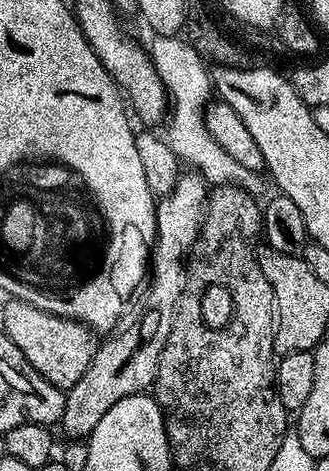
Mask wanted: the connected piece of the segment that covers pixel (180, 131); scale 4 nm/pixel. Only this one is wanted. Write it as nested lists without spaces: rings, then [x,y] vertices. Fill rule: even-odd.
[[[156,35],[149,45],[149,53],[157,68],[158,75],[171,95],[171,113],[169,128],[165,131],[167,143],[173,154],[182,163],[191,164],[203,180],[210,185],[237,185],[252,194],[259,193],[263,182],[262,175],[255,170],[242,167],[209,135],[204,122],[206,106],[213,96],[213,76],[206,62],[184,37],[161,37]]]

